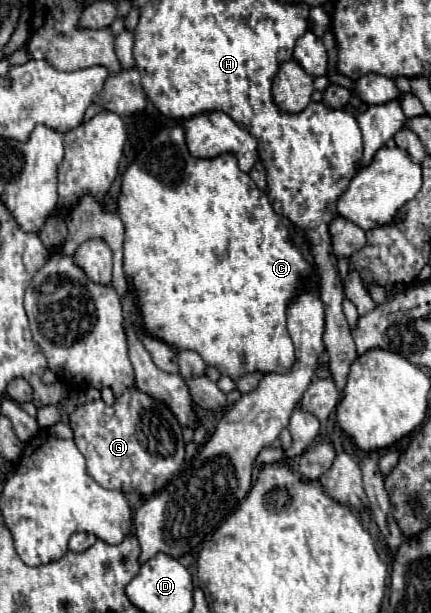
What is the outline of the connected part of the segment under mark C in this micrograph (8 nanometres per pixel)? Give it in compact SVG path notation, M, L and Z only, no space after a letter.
M172 127L162 129L156 137L156 143L152 145L152 153L146 157L136 157L132 165L122 175L122 193L118 199L118 211L126 227L124 237L124 273L132 281L138 305L142 309L142 323L146 331L162 341L166 341L172 349L190 349L196 351L206 365L212 365L220 371L220 375L228 375L232 381L238 381L242 375L252 371L262 373L288 373L296 361L294 357L294 343L286 331L286 311L288 305L296 299L298 291L306 287L310 277L314 275L314 265L306 261L300 247L294 241L292 235L292 223L281 215L276 215L272 209L272 203L268 201L266 191L258 189L248 173L244 173L238 167L238 161L232 153L218 155L214 159L198 159L192 157L186 149L184 141L184 129Z

